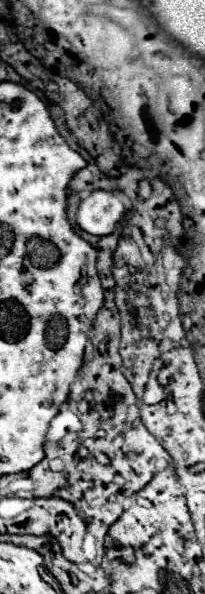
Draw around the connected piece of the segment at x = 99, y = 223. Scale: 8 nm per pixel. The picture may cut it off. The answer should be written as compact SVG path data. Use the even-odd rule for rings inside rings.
M94 190L86 200L80 202L76 222L88 234L106 236L114 232L124 214L126 204L118 194L108 190Z

